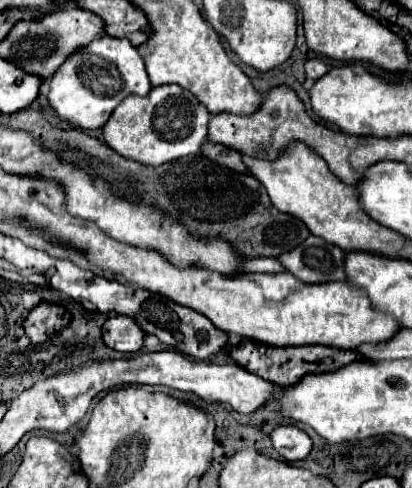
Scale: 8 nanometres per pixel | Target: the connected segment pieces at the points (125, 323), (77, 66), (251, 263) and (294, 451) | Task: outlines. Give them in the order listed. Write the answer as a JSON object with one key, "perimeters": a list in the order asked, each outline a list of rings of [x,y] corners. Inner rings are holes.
{"perimeters":[[[[126,316],[108,318],[102,326],[102,336],[108,348],[118,352],[138,352],[144,346],[144,332],[142,328]]],[[[108,34],[94,38],[88,46],[72,54],[52,76],[48,100],[50,106],[62,116],[86,130],[102,128],[114,108],[128,96],[138,94],[146,96],[150,92],[150,78],[144,68],[144,60],[138,54],[136,46],[126,40],[110,38]]],[[[254,258],[254,260],[248,260],[246,262],[246,268],[248,272],[284,272],[284,266],[280,260],[276,258]]],[[[278,426],[272,434],[270,434],[272,446],[274,450],[288,462],[296,462],[308,456],[308,452],[312,450],[312,440],[310,436],[300,430],[298,426]]]]}

